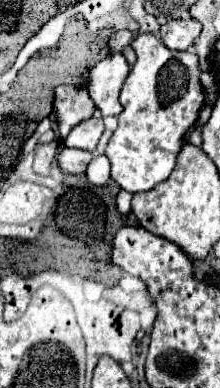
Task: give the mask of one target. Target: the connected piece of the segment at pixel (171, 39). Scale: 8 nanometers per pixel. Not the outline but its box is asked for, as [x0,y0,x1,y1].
[161,20,201,50]

